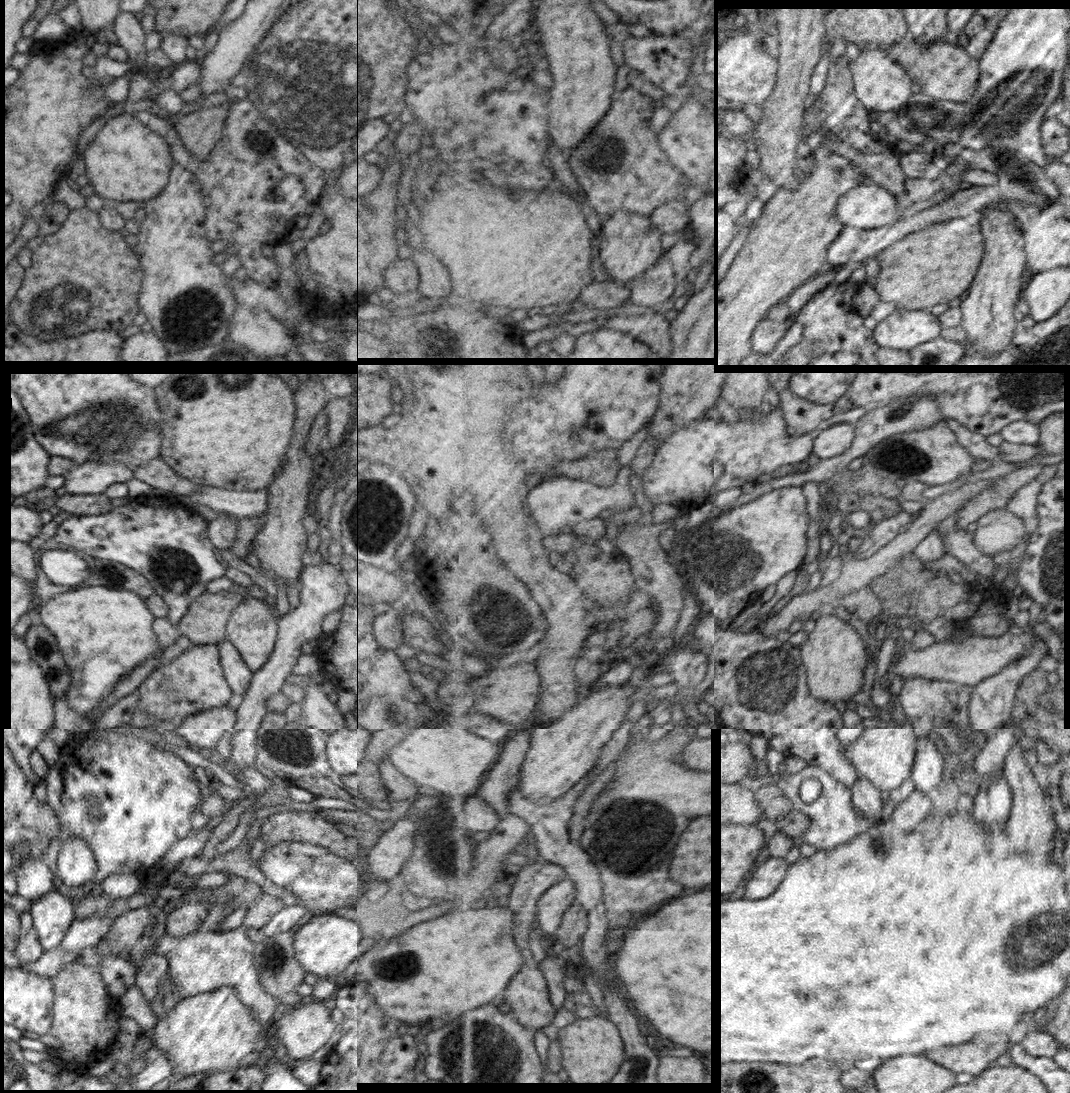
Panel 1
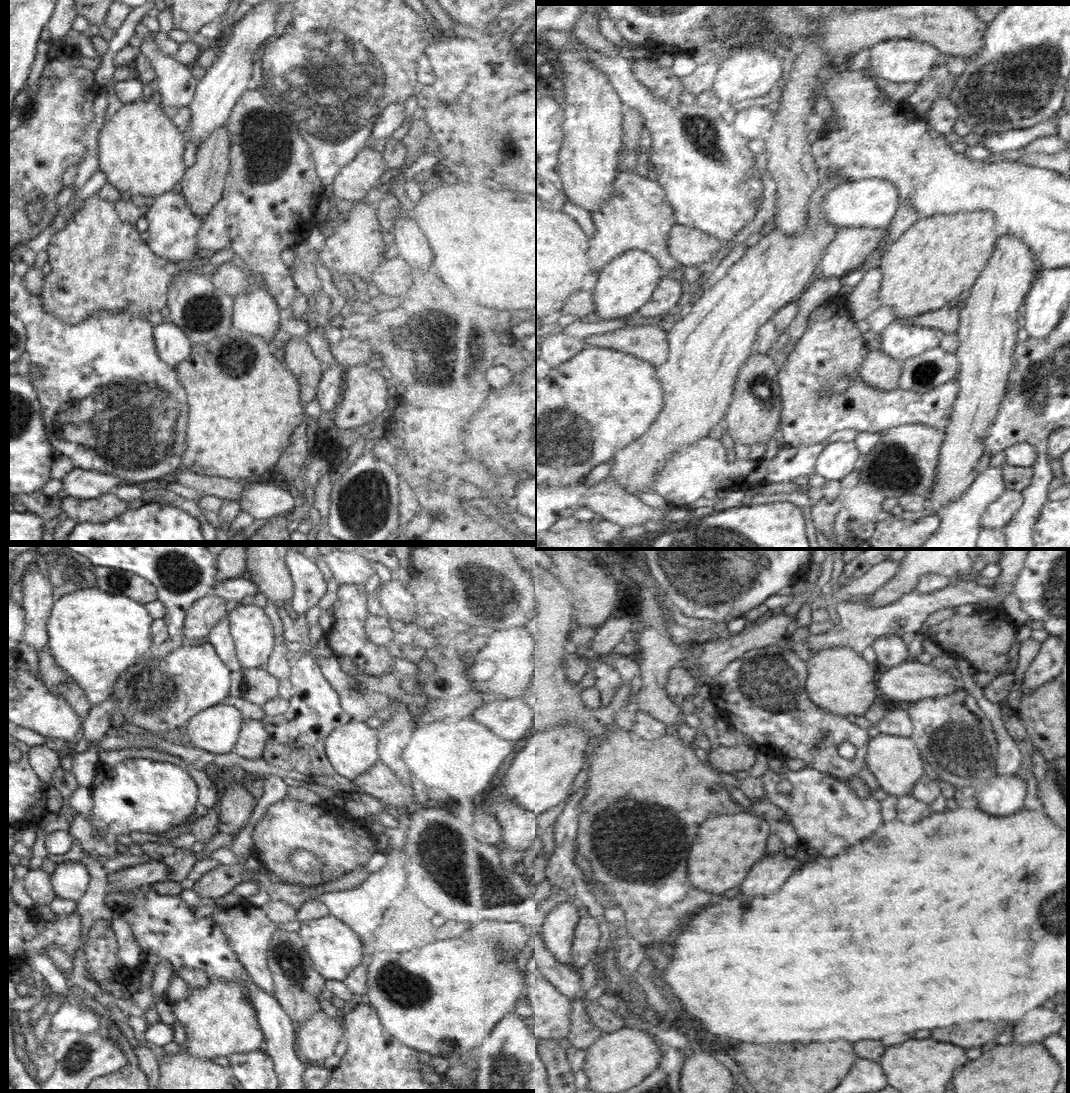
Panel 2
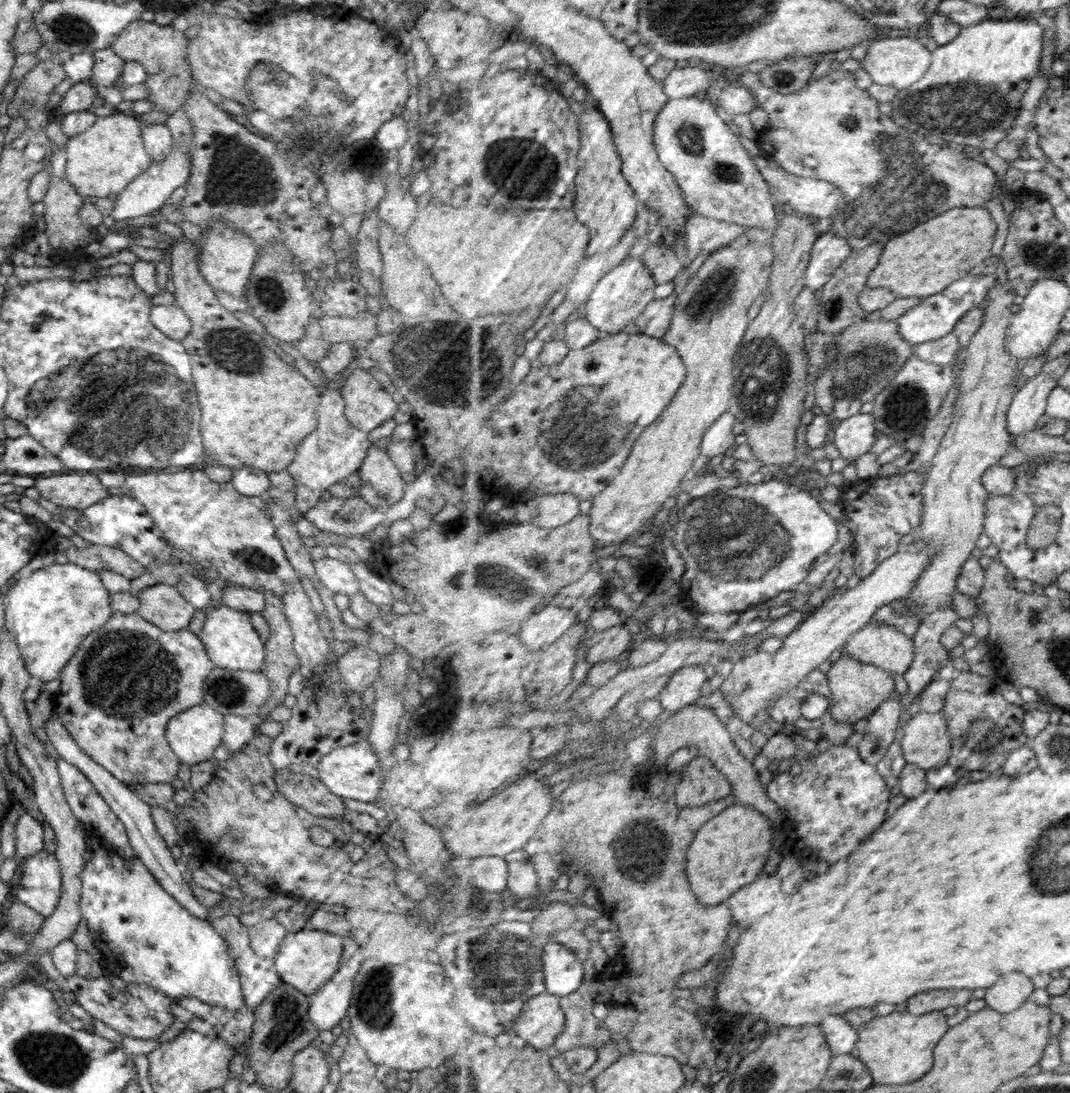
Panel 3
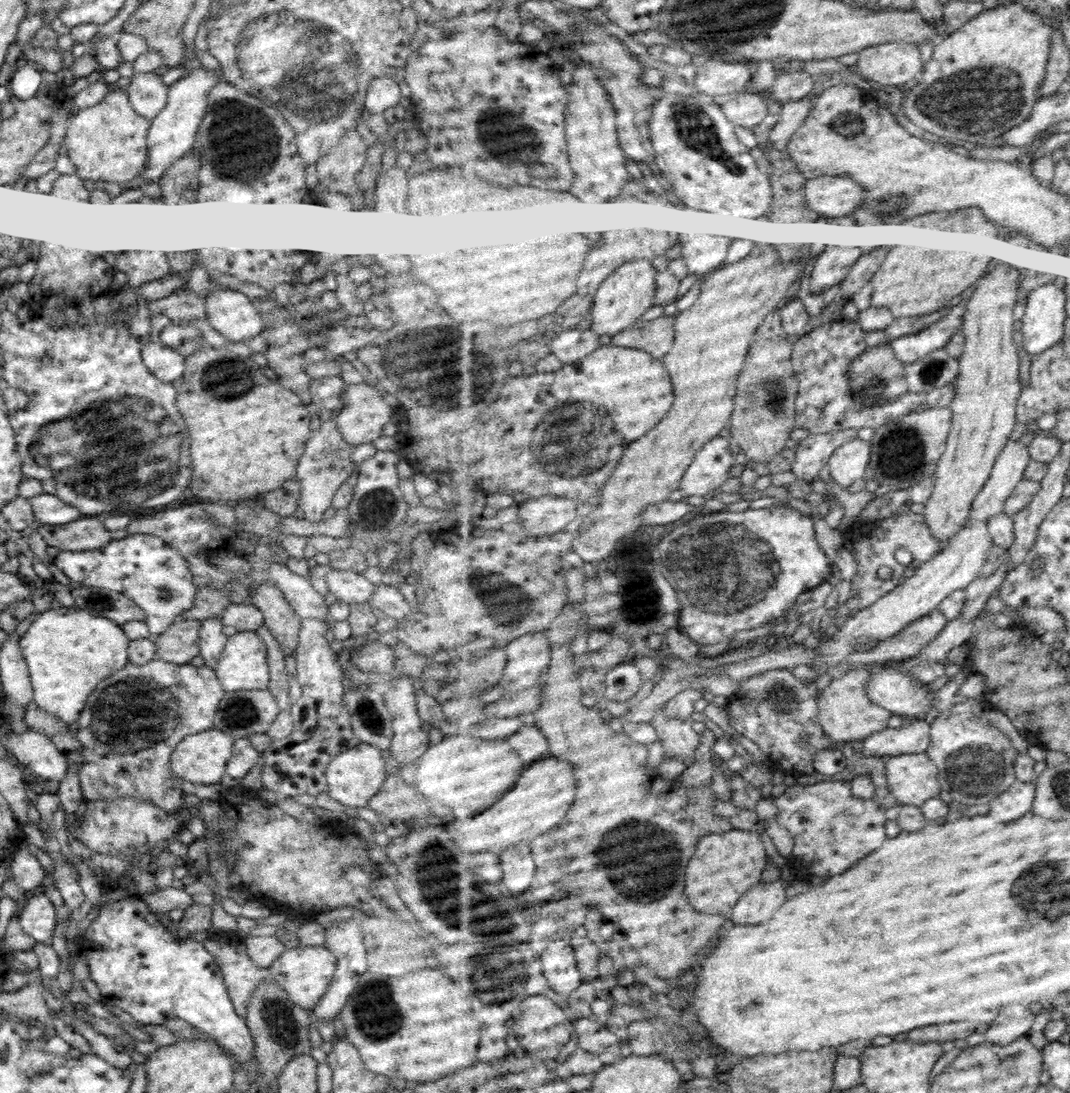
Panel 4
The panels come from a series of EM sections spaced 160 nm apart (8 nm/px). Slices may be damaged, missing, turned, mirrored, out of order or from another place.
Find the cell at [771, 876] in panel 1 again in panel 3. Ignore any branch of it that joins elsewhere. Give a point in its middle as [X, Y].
[753, 903]

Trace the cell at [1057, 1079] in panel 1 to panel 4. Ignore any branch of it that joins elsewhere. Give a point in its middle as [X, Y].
[1060, 1063]

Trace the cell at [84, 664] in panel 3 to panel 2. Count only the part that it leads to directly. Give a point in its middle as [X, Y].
[165, 693]

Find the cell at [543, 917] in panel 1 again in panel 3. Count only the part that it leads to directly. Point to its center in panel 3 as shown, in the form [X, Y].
[563, 971]

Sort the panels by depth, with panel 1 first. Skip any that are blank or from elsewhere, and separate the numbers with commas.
1, 2, 4, 3

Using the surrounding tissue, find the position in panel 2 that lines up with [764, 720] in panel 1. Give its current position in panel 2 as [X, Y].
[763, 717]

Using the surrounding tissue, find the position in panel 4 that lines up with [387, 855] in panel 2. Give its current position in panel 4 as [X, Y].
[380, 878]

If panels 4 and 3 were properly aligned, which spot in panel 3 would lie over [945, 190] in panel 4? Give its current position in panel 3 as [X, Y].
[950, 191]

